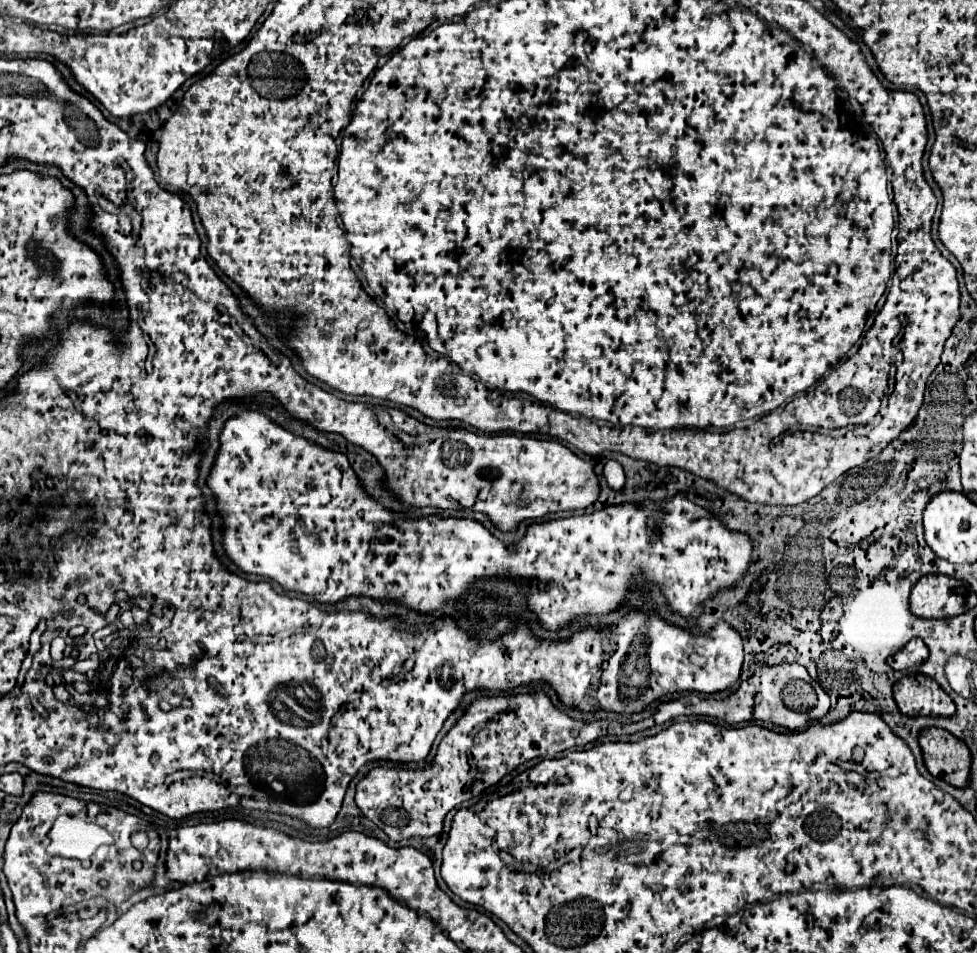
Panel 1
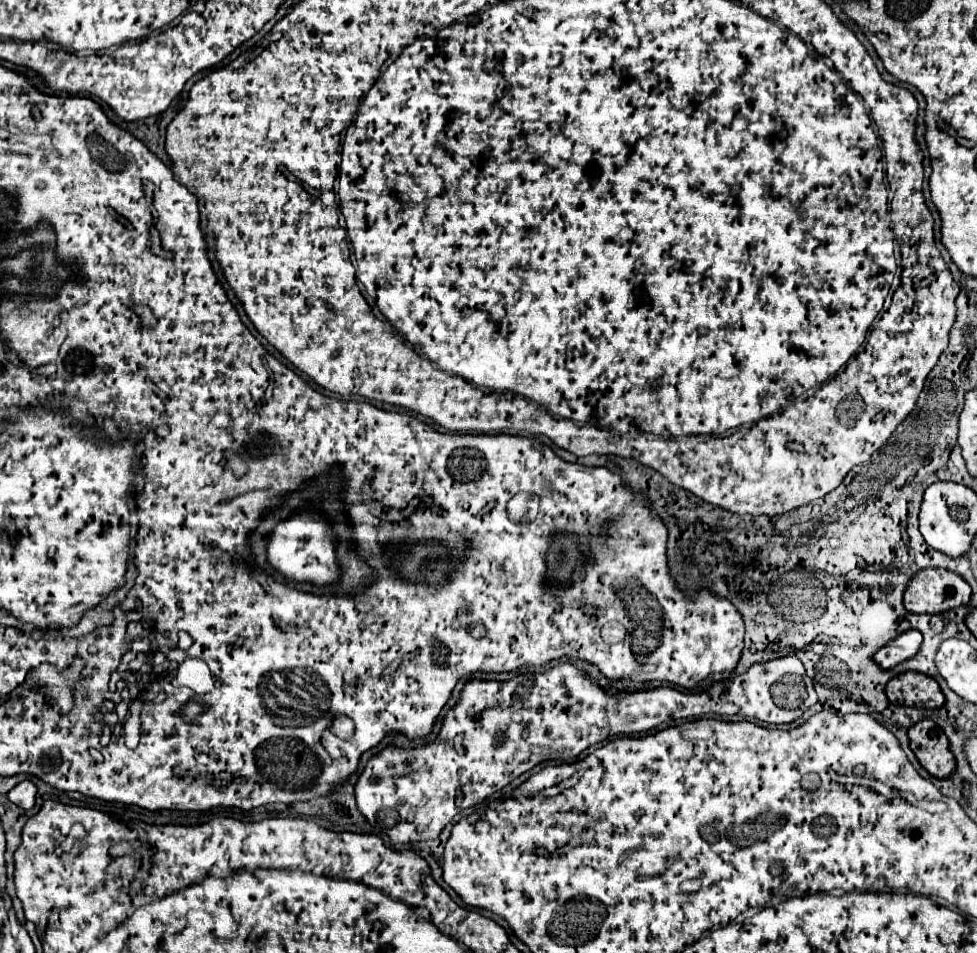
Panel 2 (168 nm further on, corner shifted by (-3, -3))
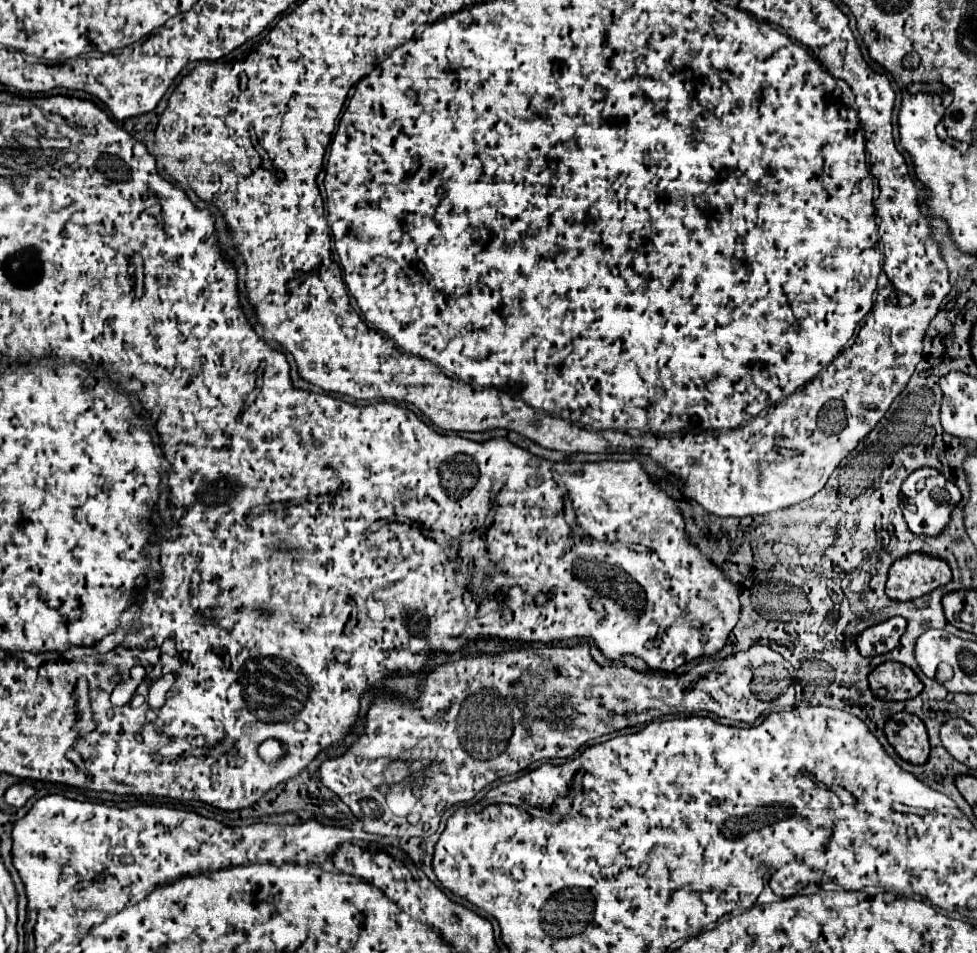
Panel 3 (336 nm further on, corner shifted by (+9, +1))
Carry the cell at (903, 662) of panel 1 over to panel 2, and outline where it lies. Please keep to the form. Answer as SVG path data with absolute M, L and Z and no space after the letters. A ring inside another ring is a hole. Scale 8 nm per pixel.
M909 629L905 633L901 633L899 637L895 637L893 641L889 641L885 647L881 647L873 659L877 665L881 665L883 669L891 669L895 665L899 665L901 661L913 657L921 647L921 633L917 629Z

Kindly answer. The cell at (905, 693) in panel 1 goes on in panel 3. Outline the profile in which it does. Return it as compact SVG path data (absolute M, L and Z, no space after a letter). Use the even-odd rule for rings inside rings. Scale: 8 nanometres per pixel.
M885 661L869 673L869 685L875 697L883 701L907 701L923 691L923 683L911 667Z

